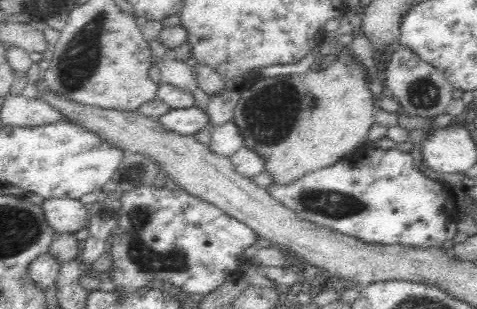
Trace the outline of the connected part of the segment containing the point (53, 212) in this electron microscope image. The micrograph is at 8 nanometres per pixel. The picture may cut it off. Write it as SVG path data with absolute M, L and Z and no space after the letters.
M50 198L43 202L46 217L57 232L76 232L88 224L89 210L79 198Z

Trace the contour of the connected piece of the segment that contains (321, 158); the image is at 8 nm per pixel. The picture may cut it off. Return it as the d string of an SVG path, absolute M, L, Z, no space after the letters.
M349 47L340 48L334 54L330 52L321 61L317 60L306 72L256 80L249 88L242 90L239 104L234 108L233 119L240 125L244 144L268 158L266 170L272 174L272 178L278 181L292 180L310 169L334 164L365 143L375 116L377 97L372 86L373 74L365 61Z

